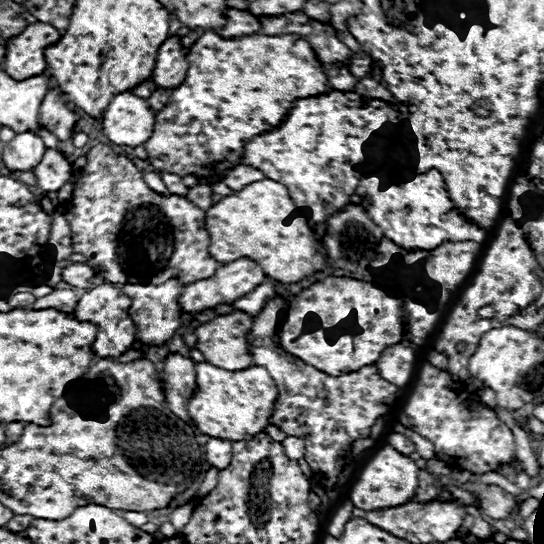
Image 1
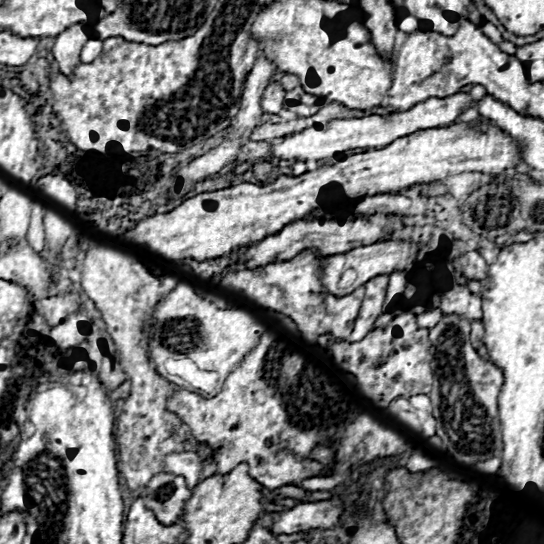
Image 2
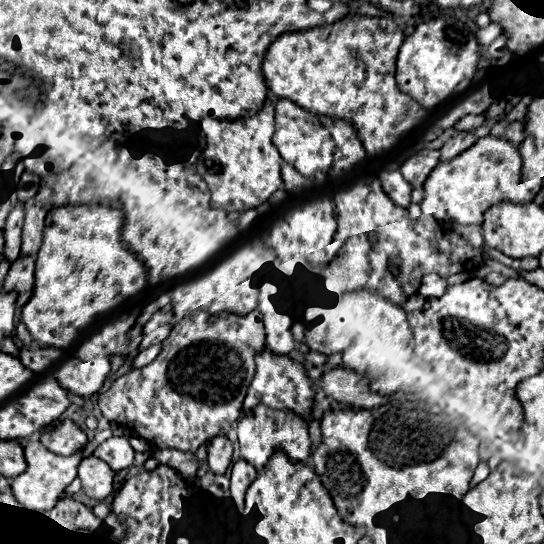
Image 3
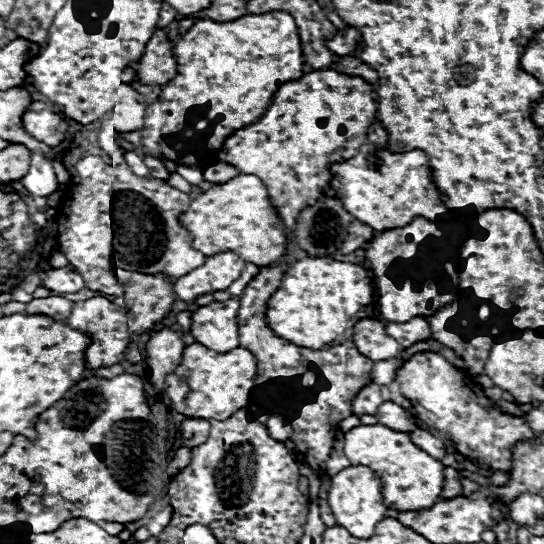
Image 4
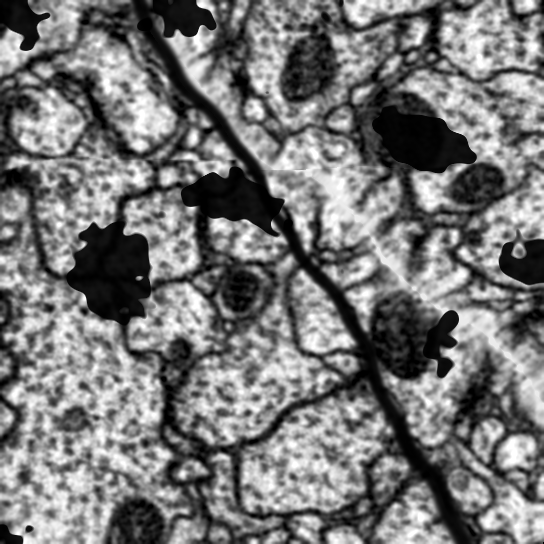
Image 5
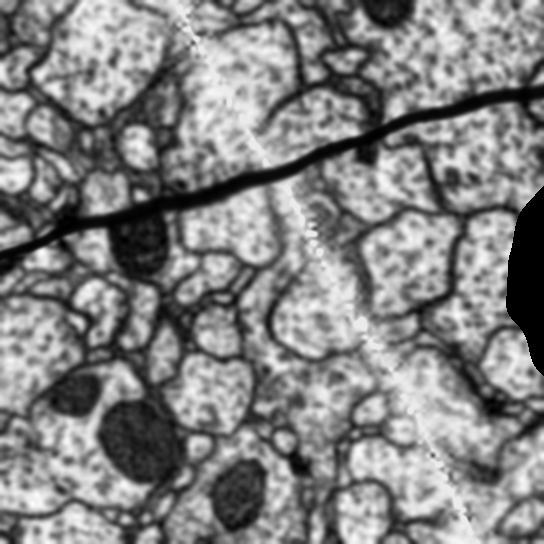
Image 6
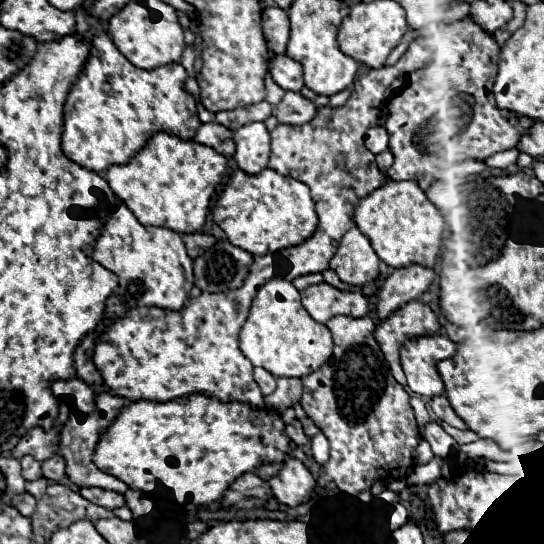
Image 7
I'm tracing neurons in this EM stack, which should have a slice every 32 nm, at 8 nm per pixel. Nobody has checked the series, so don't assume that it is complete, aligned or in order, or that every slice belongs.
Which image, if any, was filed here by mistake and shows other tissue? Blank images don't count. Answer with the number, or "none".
2

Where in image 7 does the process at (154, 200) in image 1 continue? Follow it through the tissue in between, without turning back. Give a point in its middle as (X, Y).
(358, 402)

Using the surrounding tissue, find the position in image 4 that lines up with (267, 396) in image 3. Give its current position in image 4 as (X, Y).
(132, 288)

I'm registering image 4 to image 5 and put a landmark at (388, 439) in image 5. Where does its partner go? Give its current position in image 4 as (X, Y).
(161, 101)

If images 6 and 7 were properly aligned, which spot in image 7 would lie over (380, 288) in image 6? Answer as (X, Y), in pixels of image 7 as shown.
(209, 180)

